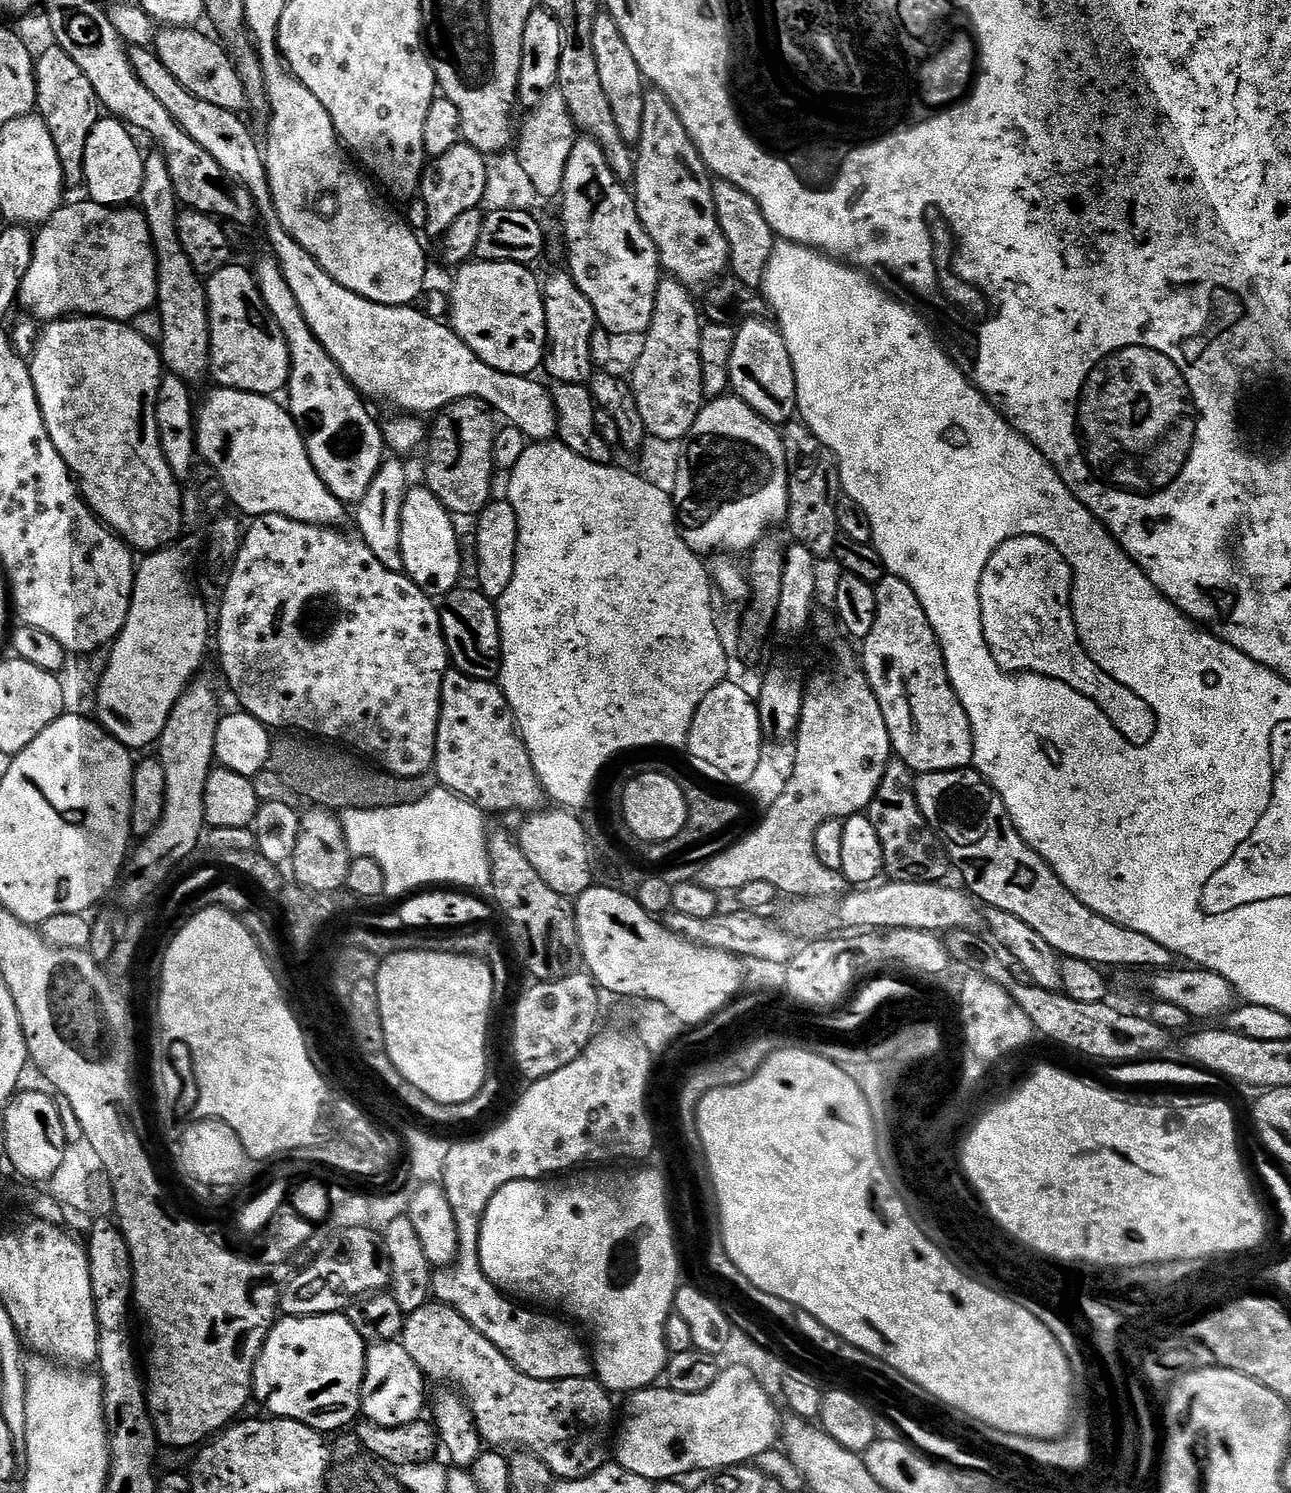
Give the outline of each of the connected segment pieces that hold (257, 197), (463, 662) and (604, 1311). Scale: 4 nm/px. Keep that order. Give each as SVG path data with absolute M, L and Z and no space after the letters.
M133 47L129 51L129 62L132 63L138 82L142 82L142 86L146 86L146 90L150 90L150 94L154 94L154 98L158 98L162 106L166 106L170 118L174 118L174 122L178 122L178 126L186 130L186 134L190 134L190 138L194 138L194 142L198 142L198 146L202 146L202 150L206 150L206 154L210 154L210 158L214 158L218 166L222 166L228 177L248 189L251 203L255 207L257 204L262 211L271 213L273 206L267 174L261 159L258 158L258 149L255 145L258 141L257 137L250 131L249 125L247 128L240 121L241 117L237 113L222 110L220 106L202 102L202 98L190 95L180 85L178 78L174 78L174 74L170 74L170 70L162 66L162 62L151 47Z
M464 587L453 588L442 598L439 605L440 629L448 647L448 655L451 663L466 675L473 676L476 680L495 681L500 670L500 623L496 617L496 604L475 587Z
M553 1180L510 1181L490 1197L480 1222L479 1270L483 1279L509 1298L544 1310L561 1308L565 1317L577 1316L592 1331L590 1359L595 1375L609 1393L631 1394L647 1388L661 1379L666 1363L666 1305L650 1302L648 1292L638 1290L638 1286L622 1292L608 1288L616 1264L612 1264L610 1250L608 1280L606 1262L600 1262L598 1236L602 1210L610 1206L606 1188L594 1180L578 1184Z

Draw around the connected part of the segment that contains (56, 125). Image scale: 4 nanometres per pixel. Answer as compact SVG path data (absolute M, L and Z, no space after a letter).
M55 42L49 43L49 48L42 49L40 57L38 55L35 57L34 79L36 81L35 111L50 130L61 157L68 158L72 152L68 143L75 136L83 137L90 124L88 115L92 112L92 104L94 108L90 82L86 74L82 74L82 70L78 68L77 62L64 53Z

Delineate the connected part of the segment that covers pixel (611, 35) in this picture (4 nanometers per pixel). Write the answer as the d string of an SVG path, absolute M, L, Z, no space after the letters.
M600 10L597 16L591 17L591 21L592 33L587 43L590 45L592 57L596 60L598 82L602 84L602 90L606 90L606 98L610 102L614 122L618 122L618 130L626 138L639 137L646 84L641 77L638 62L634 62L634 54L630 54L630 46L626 46L626 38L622 38L622 30L618 30L618 26L607 10Z

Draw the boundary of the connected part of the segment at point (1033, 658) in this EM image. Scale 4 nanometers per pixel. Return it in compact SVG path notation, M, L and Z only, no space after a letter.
M1009 536L994 550L994 554L986 562L984 571L978 576L978 603L982 610L982 626L984 627L984 637L988 643L988 648L992 652L992 657L996 659L996 663L1009 674L1031 674L1037 678L1045 680L1057 680L1058 682L1066 682L1066 686L1070 686L1074 690L1078 690L1086 698L1090 698L1100 709L1106 714L1106 718L1110 718L1110 722L1121 732L1124 737L1132 744L1147 744L1150 739L1150 733L1154 728L1154 717L1149 704L1138 694L1134 694L1128 689L1128 685L1118 682L1110 674L1106 674L1106 670L1102 670L1094 662L1094 658L1090 658L1090 654L1084 648L1084 644L1080 640L1080 631L1076 629L1075 614L1072 613L1072 568L1066 562L1064 555L1054 547L1049 540L1043 540L1041 536Z

